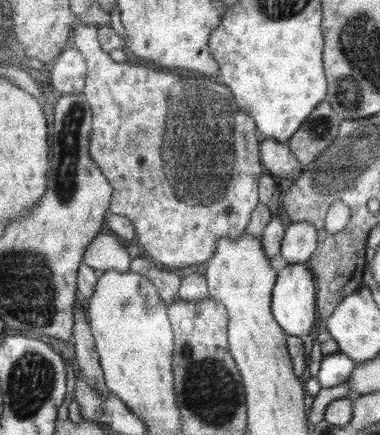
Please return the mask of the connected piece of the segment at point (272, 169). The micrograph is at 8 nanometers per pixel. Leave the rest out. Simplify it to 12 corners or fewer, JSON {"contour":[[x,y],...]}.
{"contour":[[261,138],[267,174],[299,180],[303,168],[287,143]]}

